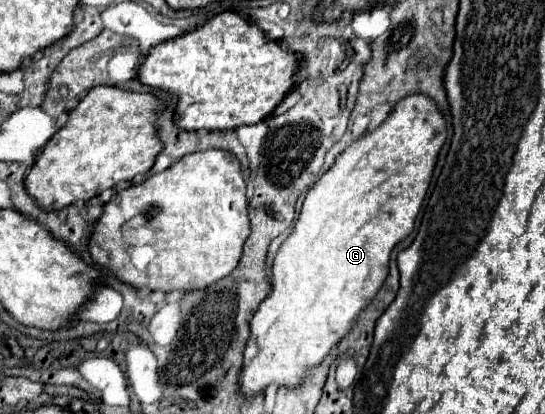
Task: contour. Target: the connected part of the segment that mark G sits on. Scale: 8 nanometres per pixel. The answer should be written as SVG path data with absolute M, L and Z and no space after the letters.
M414 94L400 100L378 128L352 142L336 158L332 168L310 188L292 234L284 240L274 258L272 290L250 320L250 338L238 376L240 396L254 398L264 394L272 384L288 390L302 386L306 374L316 370L346 338L358 314L384 284L392 248L412 232L444 142L446 122L438 106L428 96Z

